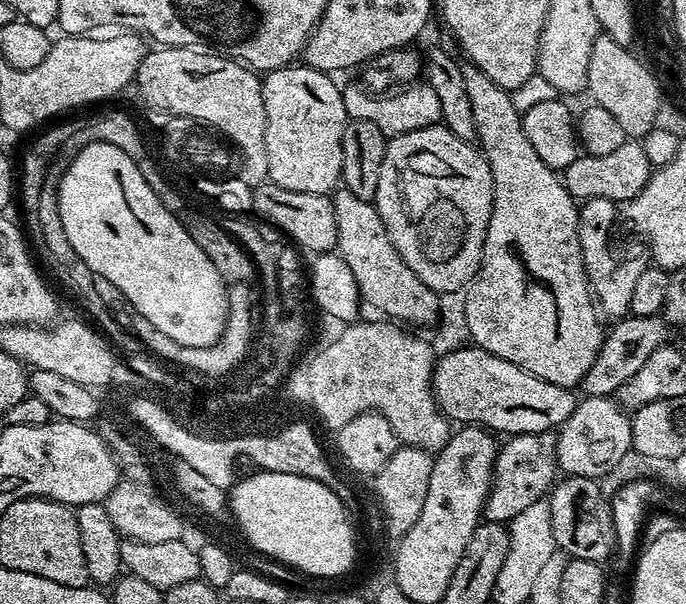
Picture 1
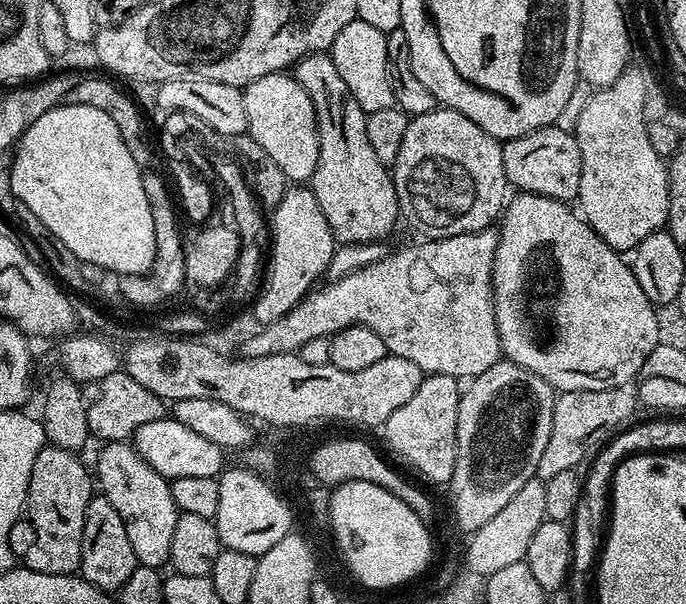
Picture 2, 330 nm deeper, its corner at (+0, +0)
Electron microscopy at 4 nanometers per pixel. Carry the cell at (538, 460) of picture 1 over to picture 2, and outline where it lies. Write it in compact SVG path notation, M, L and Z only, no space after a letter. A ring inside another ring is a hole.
M628 386L610 390L559 393L554 402L554 422L550 426L550 439L546 442L546 450L542 450L535 479L546 482L563 472L579 469L579 464L584 459L585 463L590 454L599 452L621 426L627 425L633 419L631 416L635 412L638 412L638 401L635 391Z

